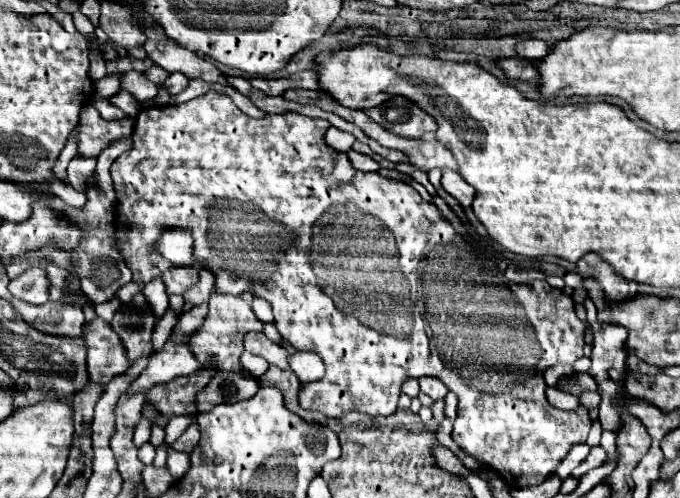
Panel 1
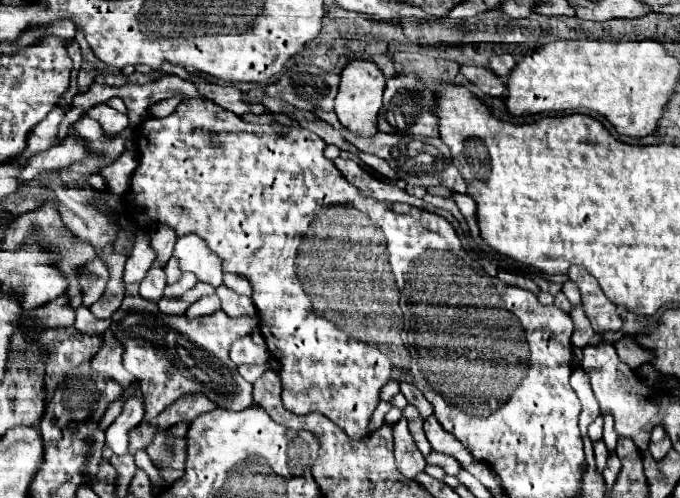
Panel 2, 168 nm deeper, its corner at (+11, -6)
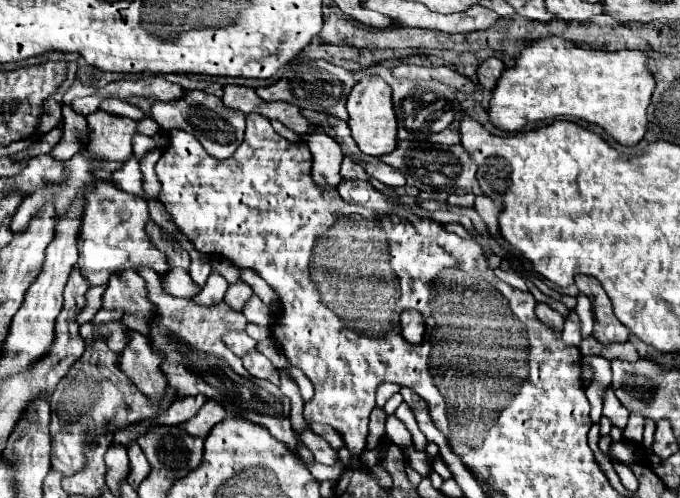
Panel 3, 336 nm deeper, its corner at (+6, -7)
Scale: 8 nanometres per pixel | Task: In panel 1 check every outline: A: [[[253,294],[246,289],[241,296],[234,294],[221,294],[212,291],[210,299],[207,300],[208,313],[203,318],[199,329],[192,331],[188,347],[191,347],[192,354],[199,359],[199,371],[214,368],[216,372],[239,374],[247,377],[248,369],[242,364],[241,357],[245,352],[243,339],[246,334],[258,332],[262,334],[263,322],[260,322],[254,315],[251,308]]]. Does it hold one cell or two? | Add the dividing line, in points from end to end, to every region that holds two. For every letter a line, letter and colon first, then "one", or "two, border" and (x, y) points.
A: one

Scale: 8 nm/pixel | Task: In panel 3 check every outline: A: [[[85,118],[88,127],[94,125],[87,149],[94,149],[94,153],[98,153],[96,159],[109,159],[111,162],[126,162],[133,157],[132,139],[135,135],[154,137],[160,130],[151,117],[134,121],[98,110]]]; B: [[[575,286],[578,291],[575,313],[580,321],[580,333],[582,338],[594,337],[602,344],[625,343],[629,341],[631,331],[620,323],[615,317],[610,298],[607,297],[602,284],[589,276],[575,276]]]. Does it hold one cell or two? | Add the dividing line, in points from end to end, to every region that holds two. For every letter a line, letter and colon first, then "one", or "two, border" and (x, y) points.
A: one
B: two, border (578, 293), (584, 293), (590, 301), (591, 313), (593, 315), (591, 335)

